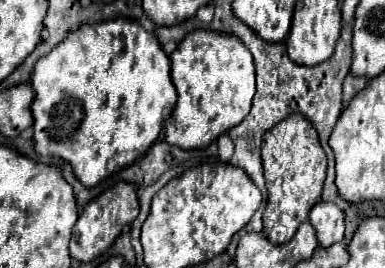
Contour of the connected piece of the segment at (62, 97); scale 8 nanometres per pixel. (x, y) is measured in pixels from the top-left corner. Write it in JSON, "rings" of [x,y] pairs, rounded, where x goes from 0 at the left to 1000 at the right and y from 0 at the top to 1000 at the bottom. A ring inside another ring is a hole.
{"rings":[[[327,63],[208,93],[94,235],[78,317],[88,332],[88,563],[177,601],[203,675],[229,705],[291,653],[306,623],[322,631],[358,601],[410,519],[421,459],[462,369],[442,295],[442,220],[416,183],[410,146],[364,86]]]}

